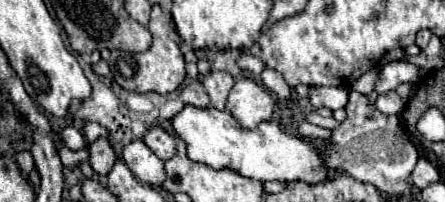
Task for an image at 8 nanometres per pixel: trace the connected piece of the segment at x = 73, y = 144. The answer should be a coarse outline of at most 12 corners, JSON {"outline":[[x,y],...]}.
{"outline":[[63,128],[61,140],[71,148],[85,148],[77,128]]}

